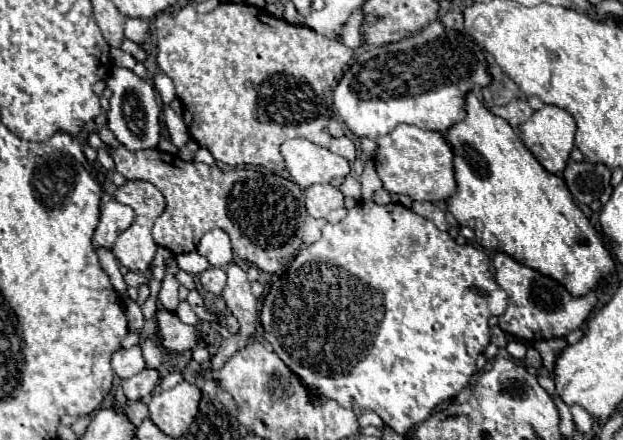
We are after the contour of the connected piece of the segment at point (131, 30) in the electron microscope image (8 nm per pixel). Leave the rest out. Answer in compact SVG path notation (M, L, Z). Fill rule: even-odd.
M128 18L124 26L124 34L128 40L136 44L146 44L150 42L150 24L140 18Z

